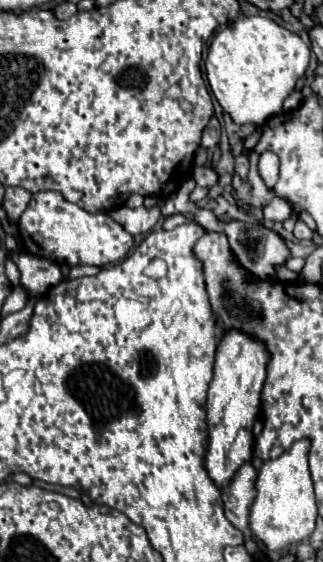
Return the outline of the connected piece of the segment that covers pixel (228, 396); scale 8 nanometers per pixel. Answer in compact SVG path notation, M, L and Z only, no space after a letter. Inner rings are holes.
M236 330L226 332L218 344L214 378L210 382L206 402L208 446L204 454L204 468L218 490L224 490L238 472L238 468L250 462L252 458L254 452L252 428L256 422L256 414L260 410L260 392L266 378L268 358L270 354L262 342Z

